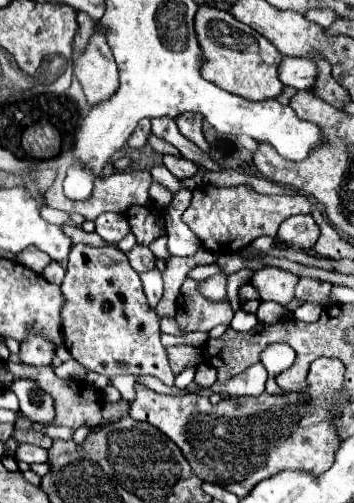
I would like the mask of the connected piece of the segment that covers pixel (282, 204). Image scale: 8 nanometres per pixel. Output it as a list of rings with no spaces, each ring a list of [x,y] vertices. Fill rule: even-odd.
[[[202,184],[194,188],[192,204],[182,214],[182,220],[198,236],[204,248],[212,250],[217,255],[223,255],[223,252],[236,253],[246,248],[258,236],[276,236],[282,220],[294,214],[310,214],[310,212],[312,212],[312,202],[302,194],[268,196],[256,192],[248,184],[232,188],[216,188],[210,184]]]

